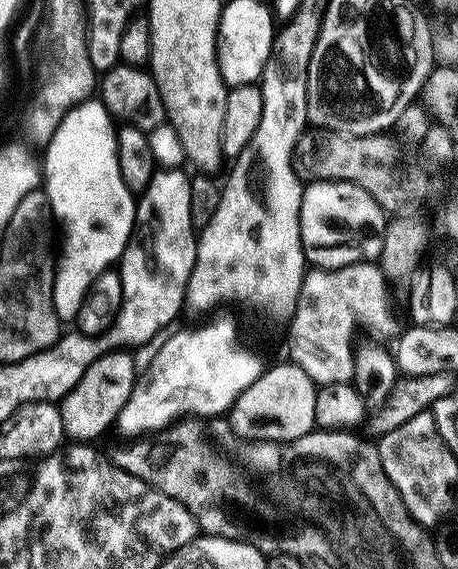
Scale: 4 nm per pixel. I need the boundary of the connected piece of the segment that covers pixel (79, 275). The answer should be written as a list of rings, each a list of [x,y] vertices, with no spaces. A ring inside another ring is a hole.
[[[100,99],[84,100],[65,113],[61,125],[53,131],[53,137],[44,152],[43,190],[51,202],[51,210],[60,231],[61,228],[65,231],[65,245],[62,248],[60,245],[60,255],[55,260],[55,314],[63,322],[73,322],[79,314],[79,306],[83,306],[86,288],[91,286],[91,282],[95,282],[95,278],[99,278],[99,274],[110,271],[125,253],[129,238],[133,234],[133,224],[137,220],[137,200],[134,193],[127,190],[123,174],[119,174],[117,128],[113,117],[109,115]]]

